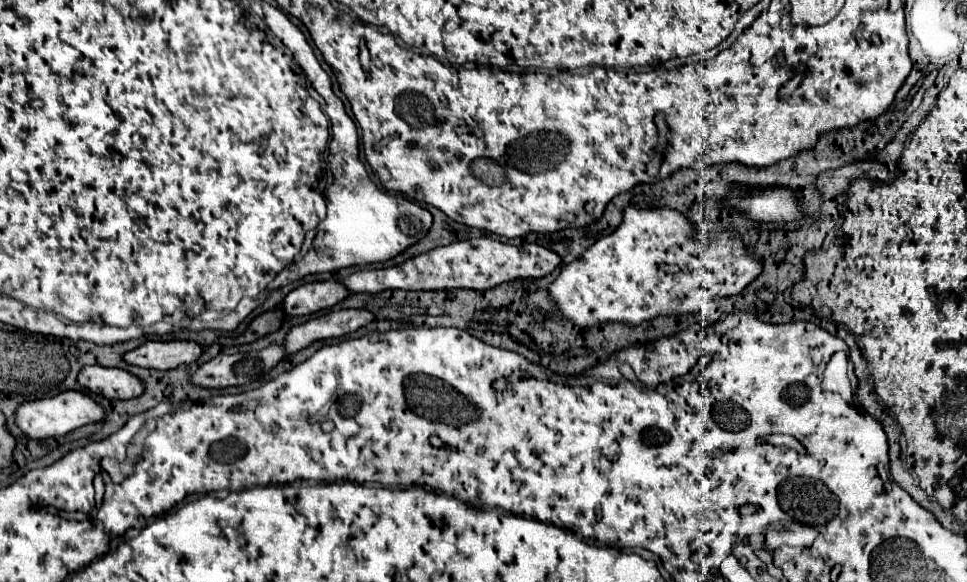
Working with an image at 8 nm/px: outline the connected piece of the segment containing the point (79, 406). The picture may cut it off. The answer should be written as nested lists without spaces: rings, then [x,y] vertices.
[[[63,391],[55,397],[45,397],[37,401],[27,401],[23,403],[17,413],[15,421],[19,429],[29,437],[29,439],[47,439],[47,437],[61,437],[67,435],[73,429],[79,429],[89,423],[99,423],[105,419],[105,409],[97,405],[89,395],[81,391]]]

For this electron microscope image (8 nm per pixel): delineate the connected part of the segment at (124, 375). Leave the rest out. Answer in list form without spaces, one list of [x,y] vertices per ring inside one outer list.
[[[99,365],[85,367],[79,375],[79,383],[91,393],[101,393],[107,399],[133,399],[143,395],[145,383],[123,369],[107,369]]]

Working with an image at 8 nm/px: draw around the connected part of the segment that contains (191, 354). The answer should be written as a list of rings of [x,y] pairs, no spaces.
[[[147,341],[135,351],[129,351],[125,355],[125,361],[139,367],[173,365],[173,367],[157,367],[161,371],[169,371],[179,365],[189,365],[197,361],[201,353],[203,347],[195,341]]]

